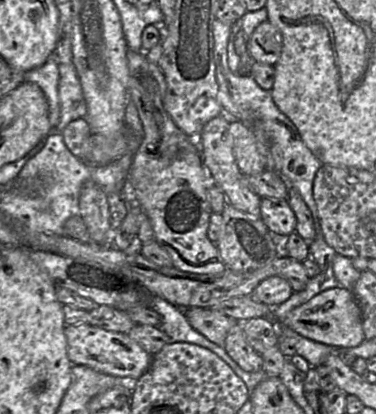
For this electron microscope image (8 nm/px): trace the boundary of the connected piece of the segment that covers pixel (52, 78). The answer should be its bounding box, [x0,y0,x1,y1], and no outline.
[24,55,60,130]

